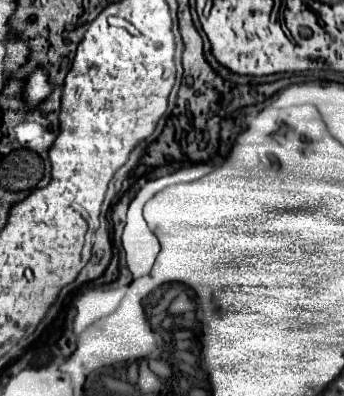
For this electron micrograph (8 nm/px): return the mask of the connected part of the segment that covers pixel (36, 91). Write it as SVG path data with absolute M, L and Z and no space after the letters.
M36 69L26 87L24 87L24 95L26 95L26 101L30 107L36 107L36 103L44 101L48 97L48 91L50 91L50 85L48 85L48 75L44 69Z

